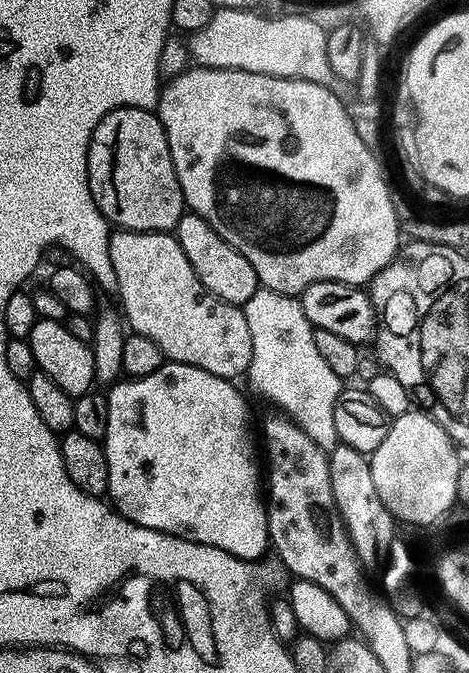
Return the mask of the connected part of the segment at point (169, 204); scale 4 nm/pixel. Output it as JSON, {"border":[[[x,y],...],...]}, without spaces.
{"border":[[[119,108],[94,130],[88,151],[88,171],[92,197],[98,210],[108,219],[109,225],[129,232],[172,232],[176,223],[186,215],[184,195],[174,172],[170,146],[166,142],[166,130],[159,115],[146,108]]]}

